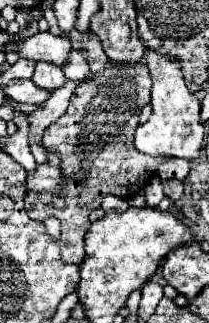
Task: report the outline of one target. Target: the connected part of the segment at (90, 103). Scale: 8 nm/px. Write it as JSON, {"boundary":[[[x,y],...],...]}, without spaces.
{"boundary":[[[110,63],[104,71],[96,73],[92,79],[88,79],[86,83],[82,81],[68,105],[68,111],[62,119],[58,119],[52,127],[48,127],[48,131],[44,133],[42,143],[50,149],[56,151],[60,157],[60,173],[64,179],[64,189],[60,193],[54,191],[28,191],[26,193],[26,211],[32,219],[36,221],[46,221],[48,217],[56,217],[60,221],[60,229],[62,229],[62,259],[66,263],[74,263],[80,265],[84,259],[84,235],[90,227],[90,211],[100,207],[102,197],[106,195],[114,195],[130,199],[134,195],[138,195],[144,189],[144,183],[148,185],[150,177],[156,175],[156,167],[168,159],[156,159],[150,155],[144,155],[140,151],[136,151],[132,147],[132,135],[134,129],[138,127],[138,115],[142,111],[142,107],[146,103],[150,103],[150,89],[152,89],[152,81],[150,81],[150,73],[148,67],[144,63]]]}

